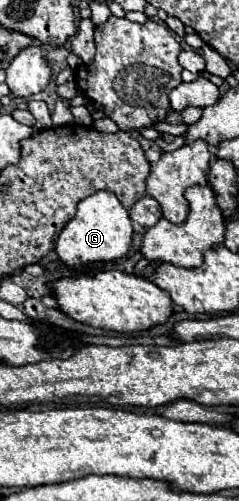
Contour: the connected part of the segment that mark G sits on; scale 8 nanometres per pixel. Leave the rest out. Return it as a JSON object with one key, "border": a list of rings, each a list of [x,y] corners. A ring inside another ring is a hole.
{"border":[[[103,190],[79,202],[77,214],[71,218],[71,222],[61,230],[57,238],[55,252],[59,260],[65,262],[69,268],[85,266],[91,262],[113,262],[129,252],[131,238],[133,238],[133,226],[129,212],[115,198],[115,194]]]}

